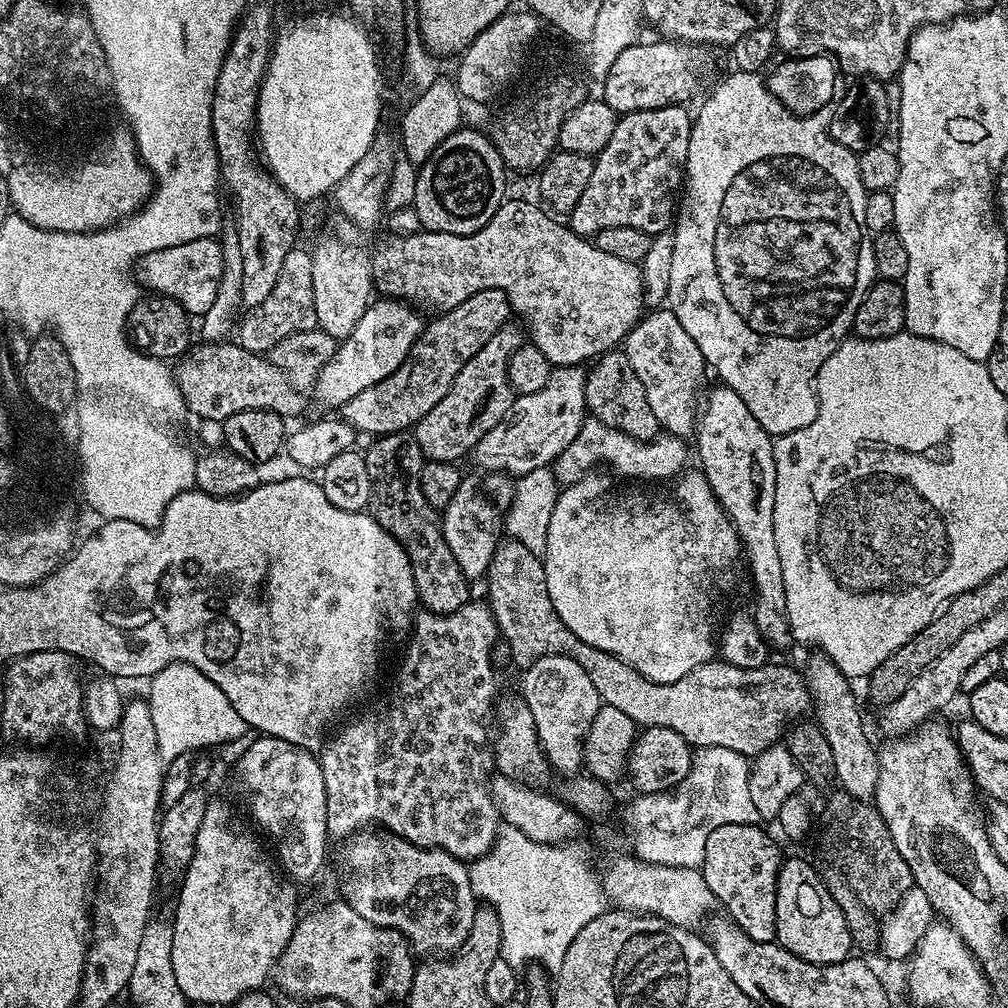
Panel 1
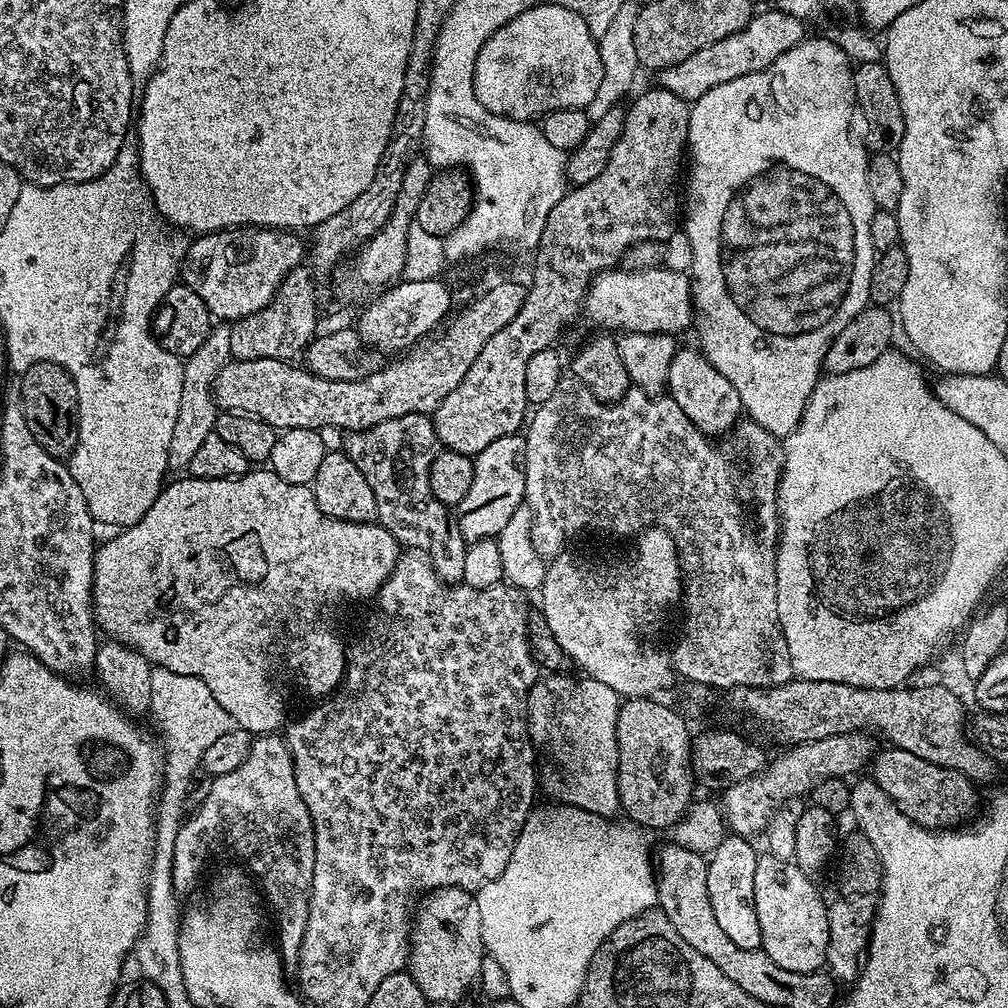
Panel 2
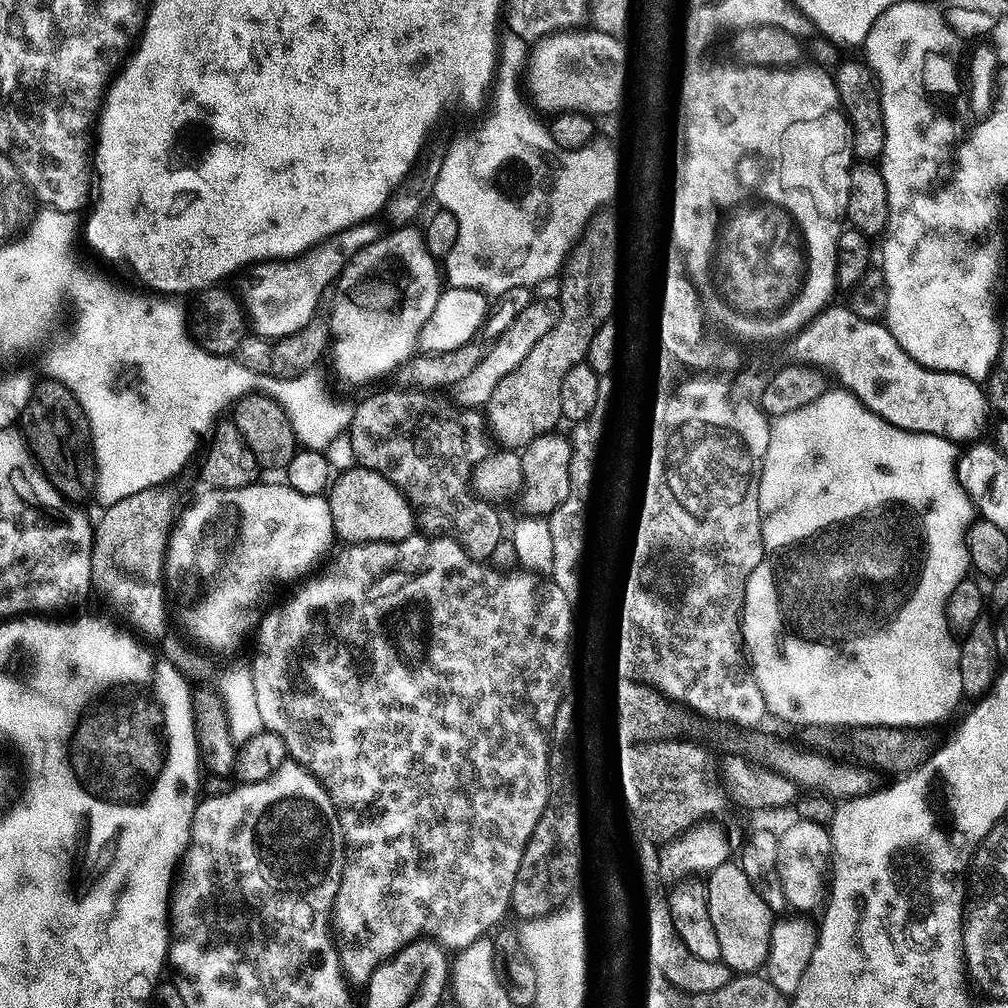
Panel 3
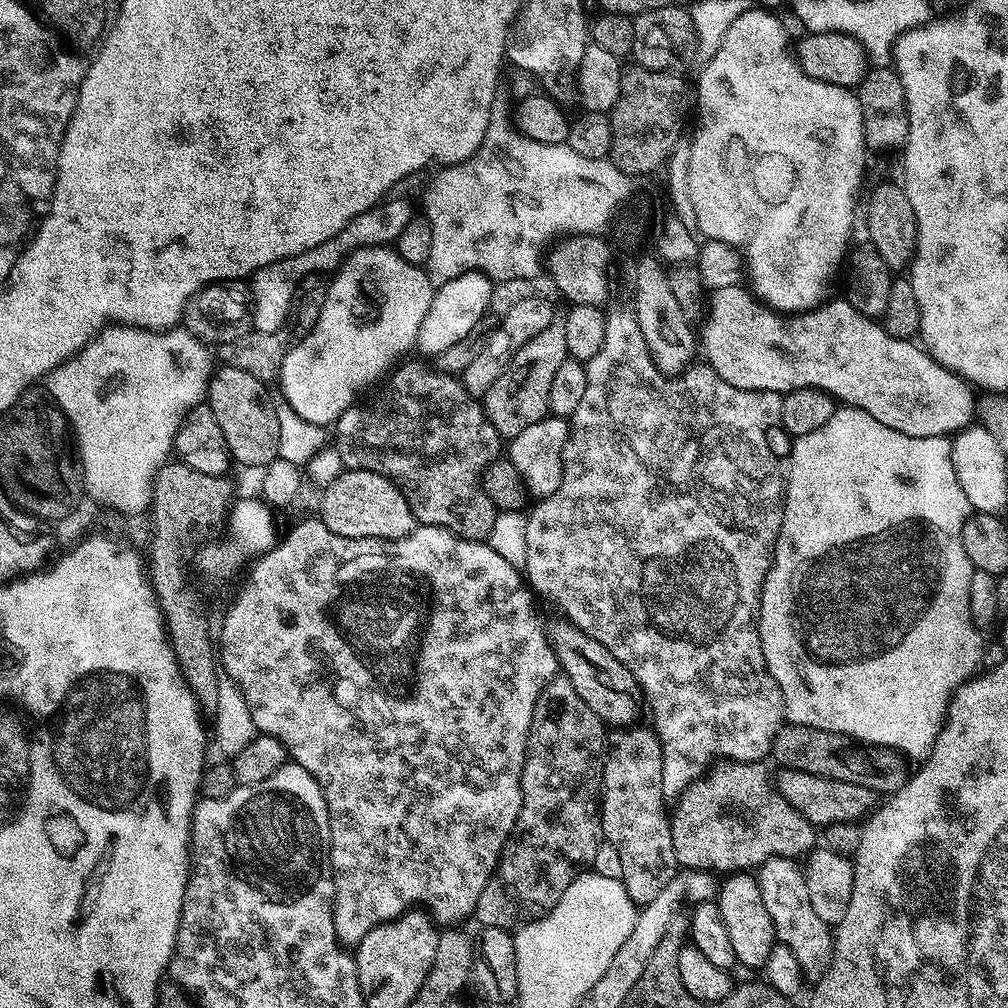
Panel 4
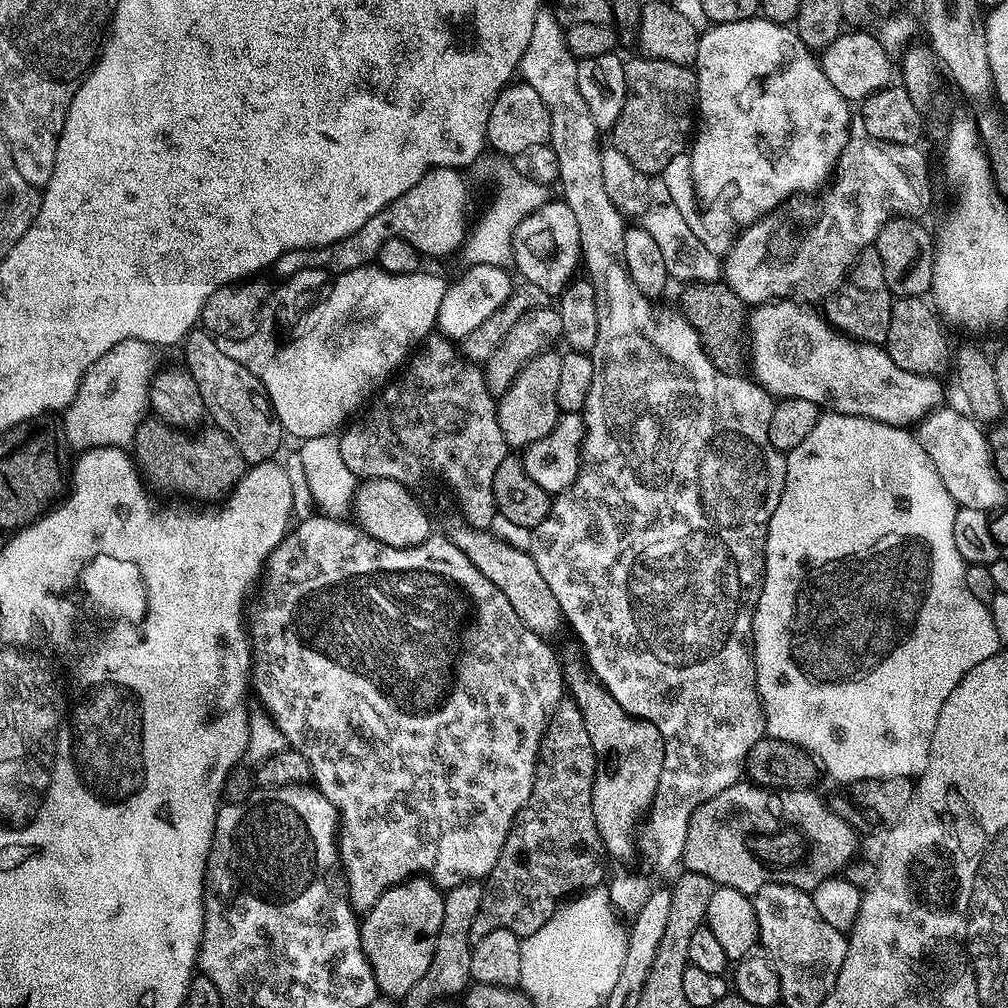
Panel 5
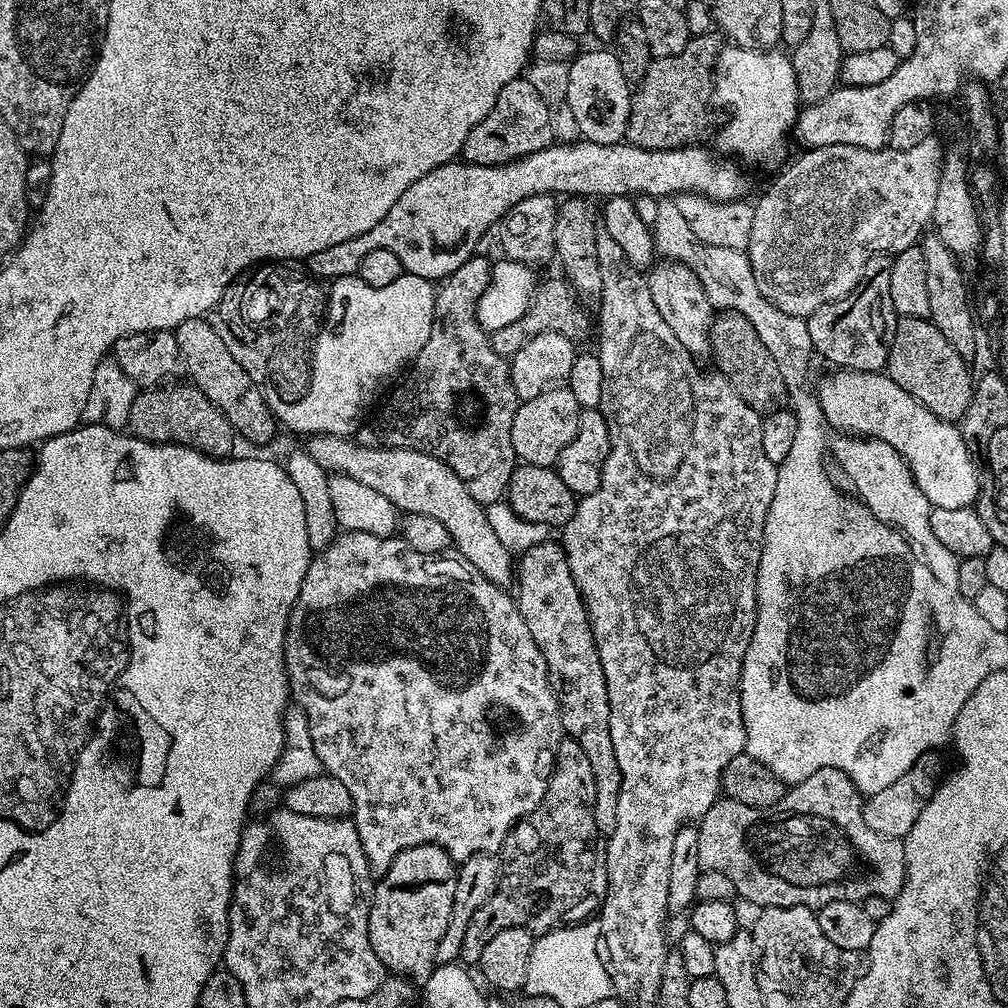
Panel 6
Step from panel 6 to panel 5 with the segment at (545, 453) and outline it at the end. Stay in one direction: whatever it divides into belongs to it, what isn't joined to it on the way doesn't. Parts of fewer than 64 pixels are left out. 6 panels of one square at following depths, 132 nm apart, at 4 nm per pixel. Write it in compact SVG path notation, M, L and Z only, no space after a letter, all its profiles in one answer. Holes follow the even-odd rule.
M550 350L541 353L522 369L511 387L499 397L497 408L498 425L509 449L523 450L540 438L546 438L554 430L562 415L558 404L558 381L562 371L561 353Z

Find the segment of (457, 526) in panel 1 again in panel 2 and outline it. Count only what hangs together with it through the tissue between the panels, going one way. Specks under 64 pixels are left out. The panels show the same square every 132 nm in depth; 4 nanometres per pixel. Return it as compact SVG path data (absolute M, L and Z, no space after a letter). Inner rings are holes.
M513 434L490 442L490 446L486 446L486 450L482 450L473 459L473 482L470 483L470 490L466 491L466 496L462 498L458 505L458 511L460 511L458 532L459 535L461 532L465 536L466 541L473 542L496 538L503 527L506 526L506 522L510 521L510 516L514 513L514 510L518 510L520 505L525 503L526 474L524 473L524 463L527 457L528 450L525 437L520 434Z

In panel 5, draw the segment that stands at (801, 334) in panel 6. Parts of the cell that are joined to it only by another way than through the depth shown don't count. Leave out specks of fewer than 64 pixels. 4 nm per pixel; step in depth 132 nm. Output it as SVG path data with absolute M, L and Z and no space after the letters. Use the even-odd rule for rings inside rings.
M660 178L651 179L649 196L650 204L640 218L640 224L654 238L654 242L661 249L669 279L678 280L682 282L681 284L717 283L723 275L721 257L716 256L714 254L716 253L715 249L690 230L674 202L672 202L666 184Z

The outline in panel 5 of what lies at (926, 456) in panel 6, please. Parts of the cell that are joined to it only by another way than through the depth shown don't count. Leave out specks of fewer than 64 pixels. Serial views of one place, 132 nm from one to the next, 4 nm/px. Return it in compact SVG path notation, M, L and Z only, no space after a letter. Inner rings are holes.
M947 406L929 412L919 421L918 439L934 464L934 470L938 470L938 478L942 480L942 486L946 486L950 498L959 507L991 513L1005 503L1005 485L996 475L985 429L971 415L961 412Z

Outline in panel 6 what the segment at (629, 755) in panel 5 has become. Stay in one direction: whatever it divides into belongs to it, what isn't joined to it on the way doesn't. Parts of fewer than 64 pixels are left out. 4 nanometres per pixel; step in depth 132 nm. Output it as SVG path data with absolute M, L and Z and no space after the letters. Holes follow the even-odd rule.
M552 543L530 546L519 557L518 587L514 599L530 629L530 638L538 642L542 658L546 658L548 681L552 683L560 707L564 731L580 743L582 750L586 750L586 758L590 758L590 770L594 770L596 783L594 822L601 834L610 834L616 825L621 779L610 738L608 687L584 599L574 582L563 547Z

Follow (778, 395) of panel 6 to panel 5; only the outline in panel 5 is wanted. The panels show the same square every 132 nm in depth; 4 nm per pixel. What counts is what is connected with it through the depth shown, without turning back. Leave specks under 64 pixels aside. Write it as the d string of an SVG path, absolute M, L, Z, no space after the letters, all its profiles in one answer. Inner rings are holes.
M724 282L689 283L683 290L678 310L688 319L690 326L694 326L704 352L718 370L728 376L741 375L746 368L746 329L750 315L742 298L738 298L738 294L734 294L734 290Z

